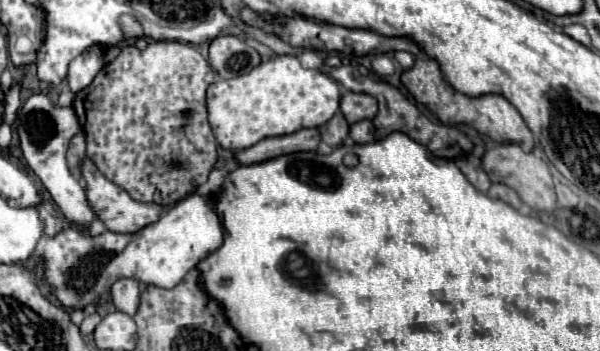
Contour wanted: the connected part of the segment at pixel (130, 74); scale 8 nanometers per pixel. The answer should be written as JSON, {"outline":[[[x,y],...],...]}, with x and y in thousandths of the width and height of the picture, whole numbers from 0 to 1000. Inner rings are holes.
{"outline":[[[252,117],[238,145],[208,128],[192,174],[175,185],[155,236],[125,276],[122,311],[145,385],[145,442],[165,487],[208,538],[225,573],[282,590],[345,516],[362,459],[362,407],[345,345],[345,248],[358,231],[358,202],[338,157],[295,117]]]}

